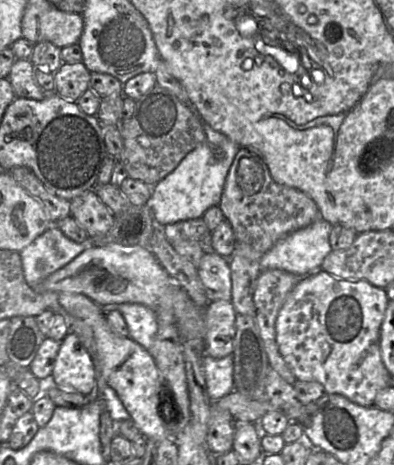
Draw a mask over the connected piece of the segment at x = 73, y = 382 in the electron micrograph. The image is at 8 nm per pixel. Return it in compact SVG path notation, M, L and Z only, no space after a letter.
M69 332L60 342L52 371L55 385L66 391L88 395L95 385L92 359L76 334Z

